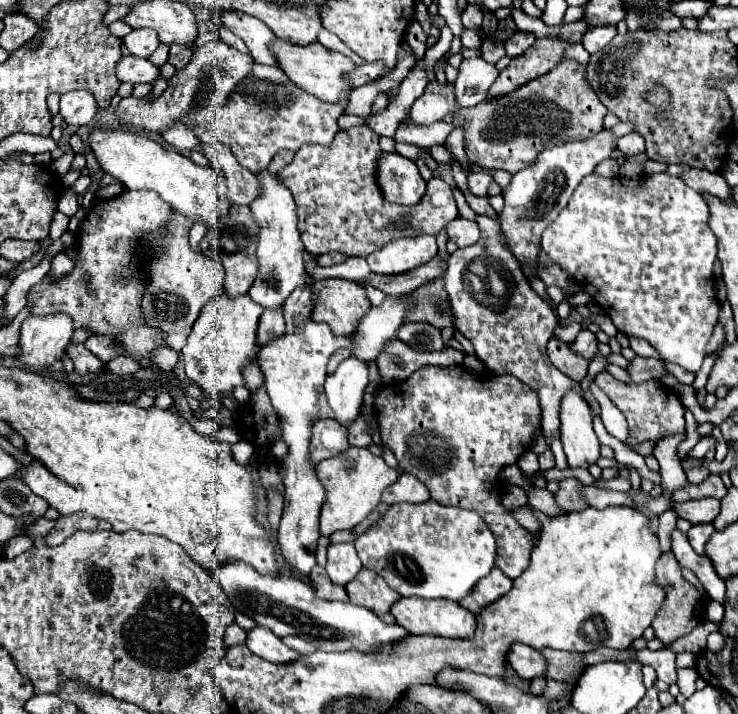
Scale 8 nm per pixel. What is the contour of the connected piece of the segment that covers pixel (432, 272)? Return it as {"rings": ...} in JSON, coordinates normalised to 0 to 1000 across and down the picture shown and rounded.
{"rings":[[[591,360],[583,368],[561,377],[561,380],[545,382],[545,385],[509,385],[509,382],[504,382],[504,385],[499,385],[499,391],[491,399],[504,399],[523,413],[547,413],[547,410],[561,408],[569,399],[591,391],[602,377],[604,377],[604,368]]]}

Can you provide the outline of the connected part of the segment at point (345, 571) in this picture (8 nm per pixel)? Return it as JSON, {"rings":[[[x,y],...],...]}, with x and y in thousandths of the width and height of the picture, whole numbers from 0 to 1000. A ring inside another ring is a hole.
{"rings":[[[455,761],[444,766],[442,803],[453,817],[469,819],[474,811],[480,811],[480,805],[488,797],[491,797],[491,789],[477,761]]]}

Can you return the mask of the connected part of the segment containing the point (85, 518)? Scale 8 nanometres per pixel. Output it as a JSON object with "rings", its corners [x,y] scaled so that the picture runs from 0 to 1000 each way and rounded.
{"rings":[[[81,721],[70,744],[62,749],[62,763],[65,766],[84,763],[103,744],[144,744],[144,741],[149,741],[149,732],[127,727],[125,721]]]}

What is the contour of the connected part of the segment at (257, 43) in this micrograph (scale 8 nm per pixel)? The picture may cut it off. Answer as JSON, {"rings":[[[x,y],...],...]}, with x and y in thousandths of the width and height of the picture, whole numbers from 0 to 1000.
{"rings":[[[290,15],[290,32],[304,35],[317,49],[322,49],[339,69],[339,77],[347,88],[374,88],[371,77],[363,69],[363,63],[371,57],[371,46],[355,29],[322,15]]]}

